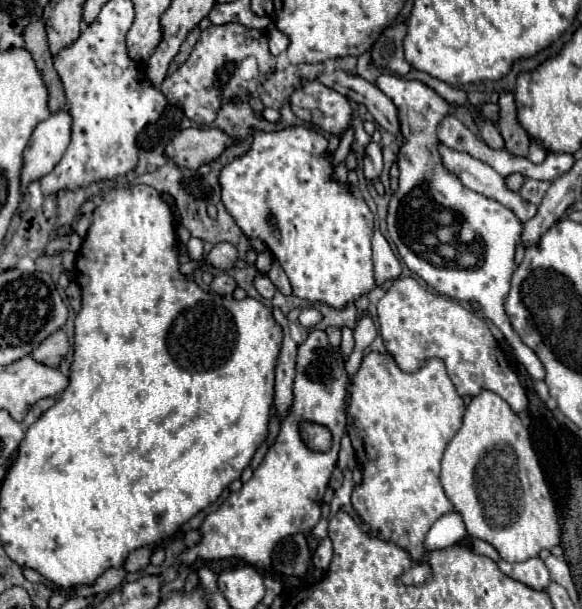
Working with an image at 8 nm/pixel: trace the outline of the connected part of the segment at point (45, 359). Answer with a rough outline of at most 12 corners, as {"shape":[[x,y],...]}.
{"shape":[[55,331],[31,351],[47,367],[59,367],[69,351],[67,335]]}

